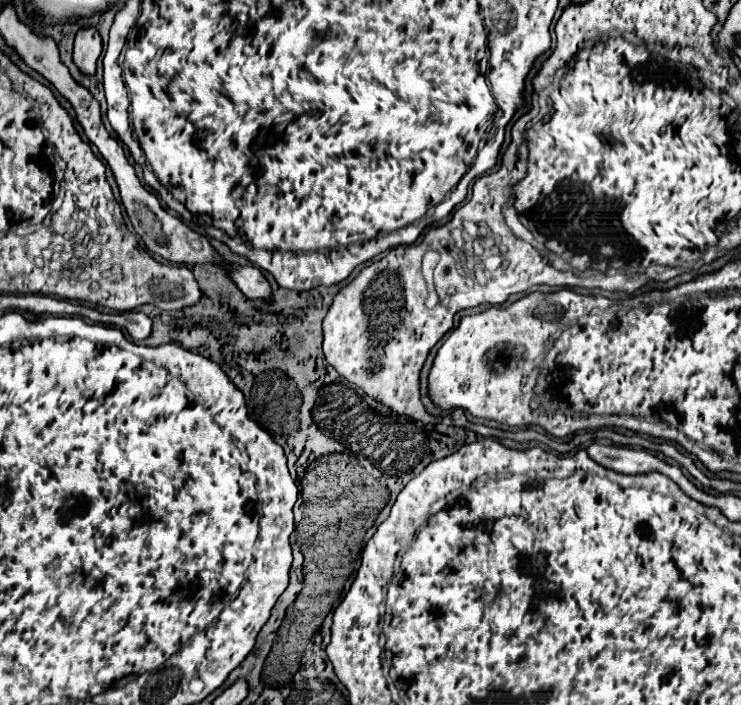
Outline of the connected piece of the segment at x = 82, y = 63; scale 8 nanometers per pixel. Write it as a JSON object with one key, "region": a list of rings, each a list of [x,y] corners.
{"region":[[[83,28],[75,36],[75,48],[73,48],[73,62],[75,66],[87,74],[95,74],[95,64],[101,54],[101,36],[95,28]]]}

